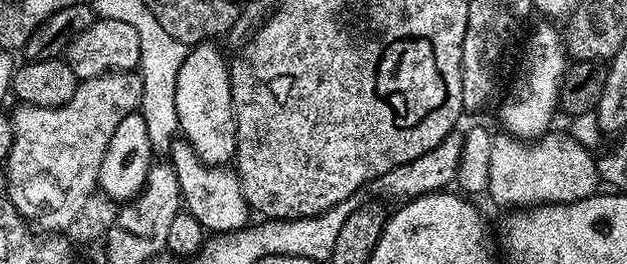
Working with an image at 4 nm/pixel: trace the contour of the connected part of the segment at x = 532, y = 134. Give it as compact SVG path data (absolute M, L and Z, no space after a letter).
M544 23L532 33L528 41L528 70L524 82L512 93L512 98L500 109L500 121L505 134L517 138L539 139L553 128L552 116L558 113L560 86L570 64L566 56L565 42L556 34L555 24Z

